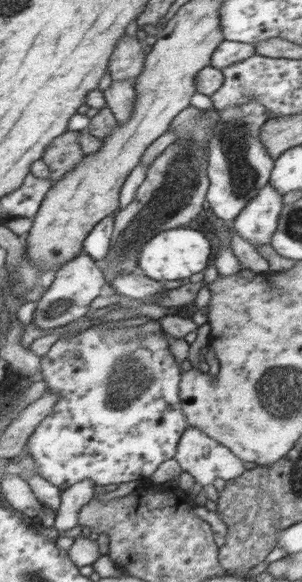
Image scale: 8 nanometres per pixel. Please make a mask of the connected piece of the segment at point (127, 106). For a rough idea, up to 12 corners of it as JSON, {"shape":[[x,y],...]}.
{"shape":[[113,80],[102,91],[118,124],[130,118],[133,80]]}

